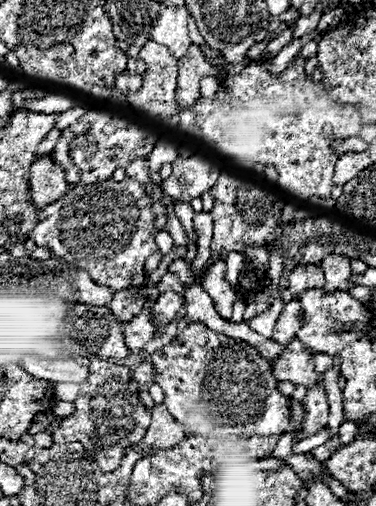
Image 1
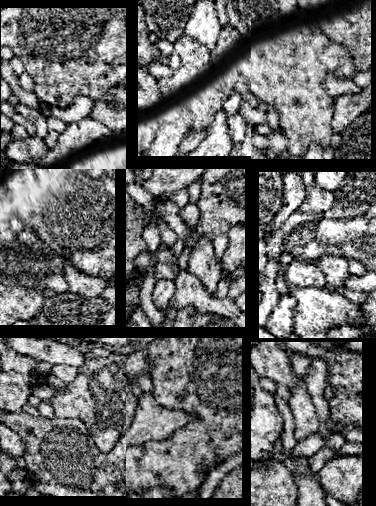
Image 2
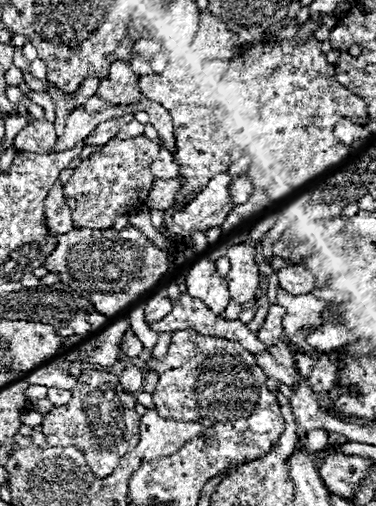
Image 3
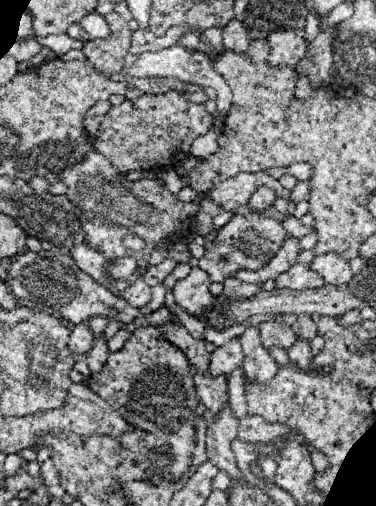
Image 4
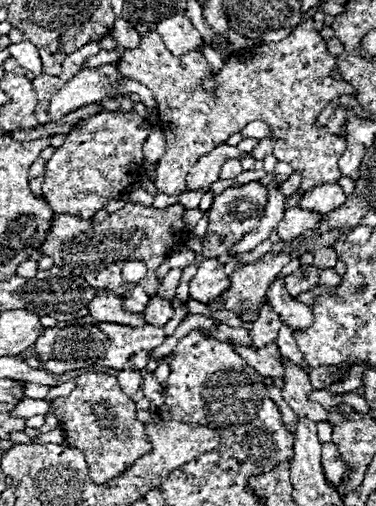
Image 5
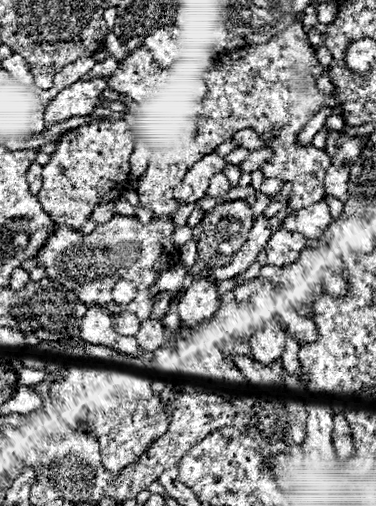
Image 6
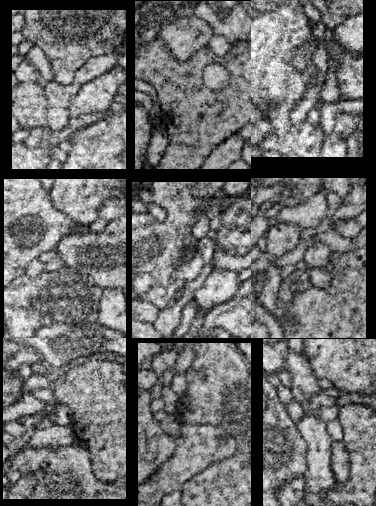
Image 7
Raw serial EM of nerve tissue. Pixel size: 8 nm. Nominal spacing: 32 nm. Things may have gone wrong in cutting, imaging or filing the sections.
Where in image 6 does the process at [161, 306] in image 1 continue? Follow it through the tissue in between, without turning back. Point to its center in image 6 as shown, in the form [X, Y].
[151, 338]

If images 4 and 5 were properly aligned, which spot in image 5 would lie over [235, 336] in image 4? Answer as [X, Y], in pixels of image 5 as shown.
[265, 304]

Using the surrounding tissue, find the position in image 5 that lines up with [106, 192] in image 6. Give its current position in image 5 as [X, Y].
[116, 181]

